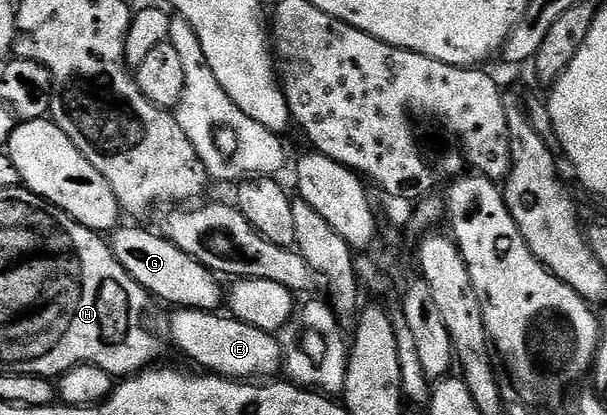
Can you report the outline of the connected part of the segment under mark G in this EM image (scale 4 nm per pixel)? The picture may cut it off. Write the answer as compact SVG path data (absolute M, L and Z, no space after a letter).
M118 227L109 234L110 250L116 255L116 259L120 263L120 267L124 267L124 271L128 271L128 275L132 275L132 279L136 279L136 283L140 283L140 287L144 287L151 298L167 301L170 307L179 309L204 309L214 311L219 308L218 304L223 304L224 289L222 293L223 282L211 271L205 269L200 262L192 259L184 251L180 251L180 247L176 247L176 243L172 243L168 238L163 237L161 232L153 231L149 233L146 229L122 229Z

